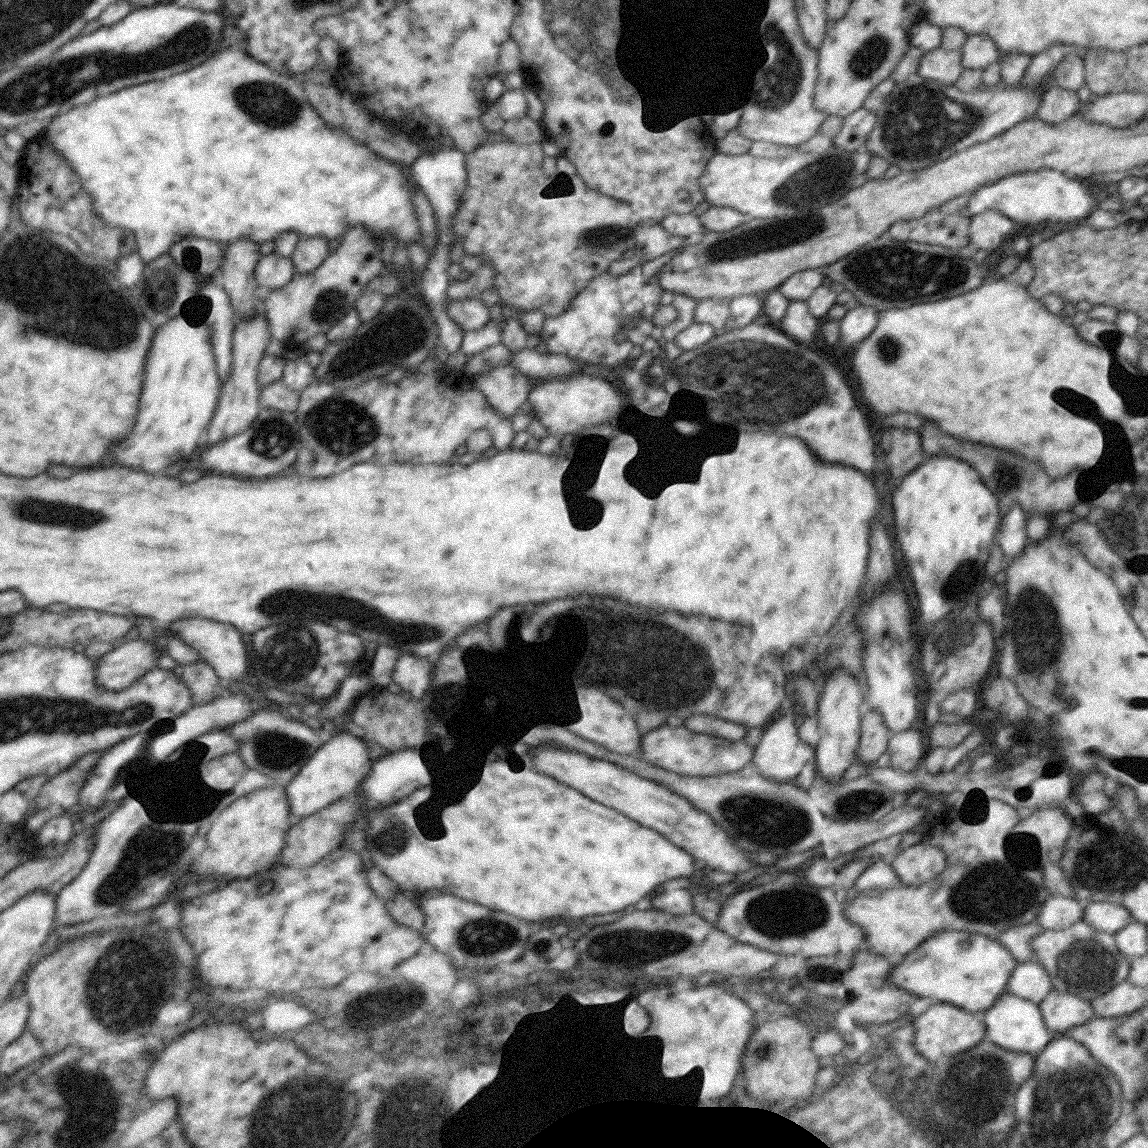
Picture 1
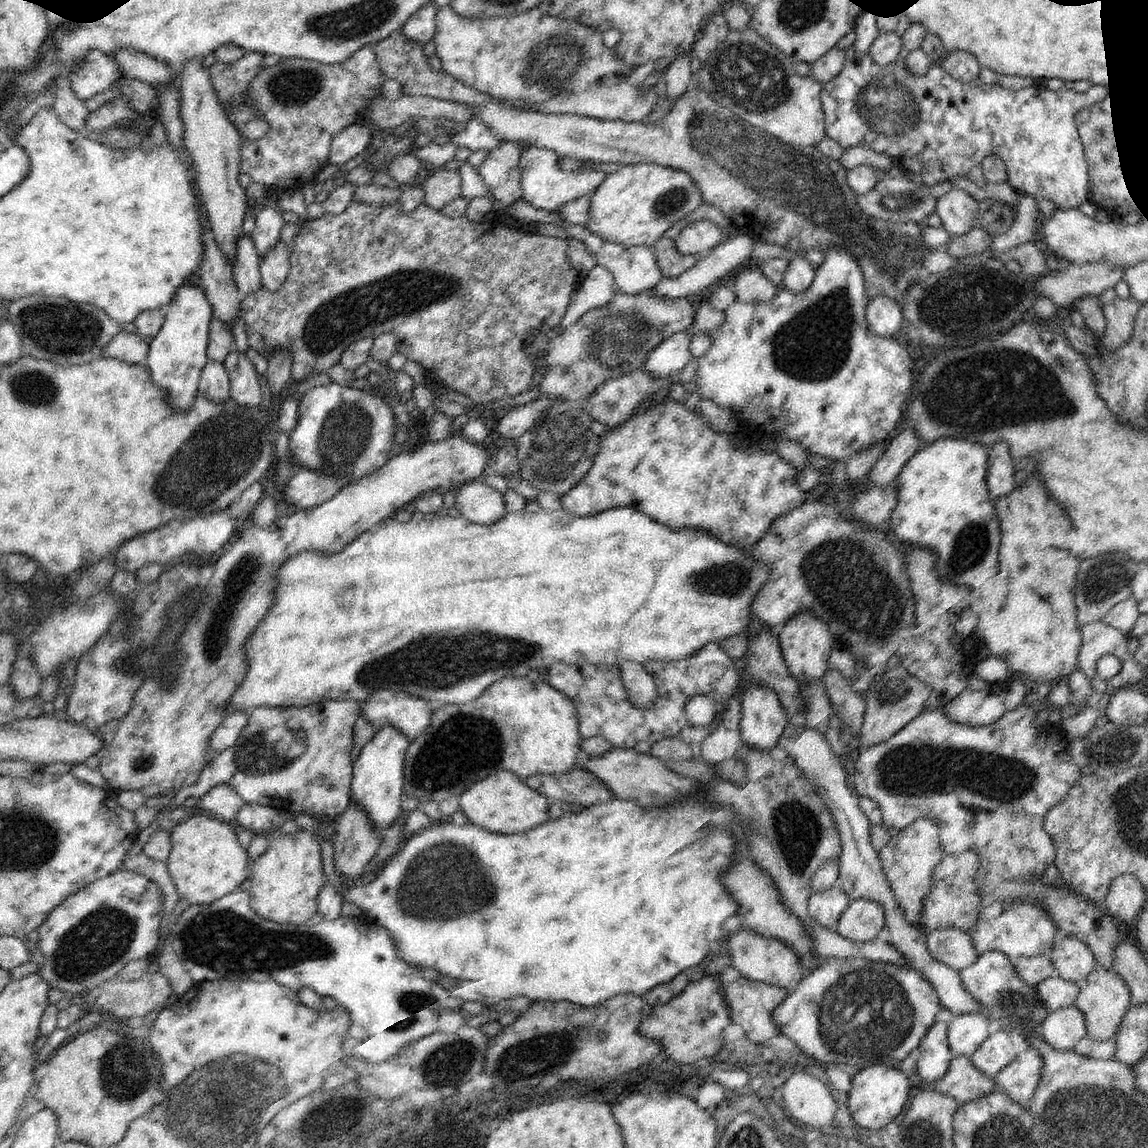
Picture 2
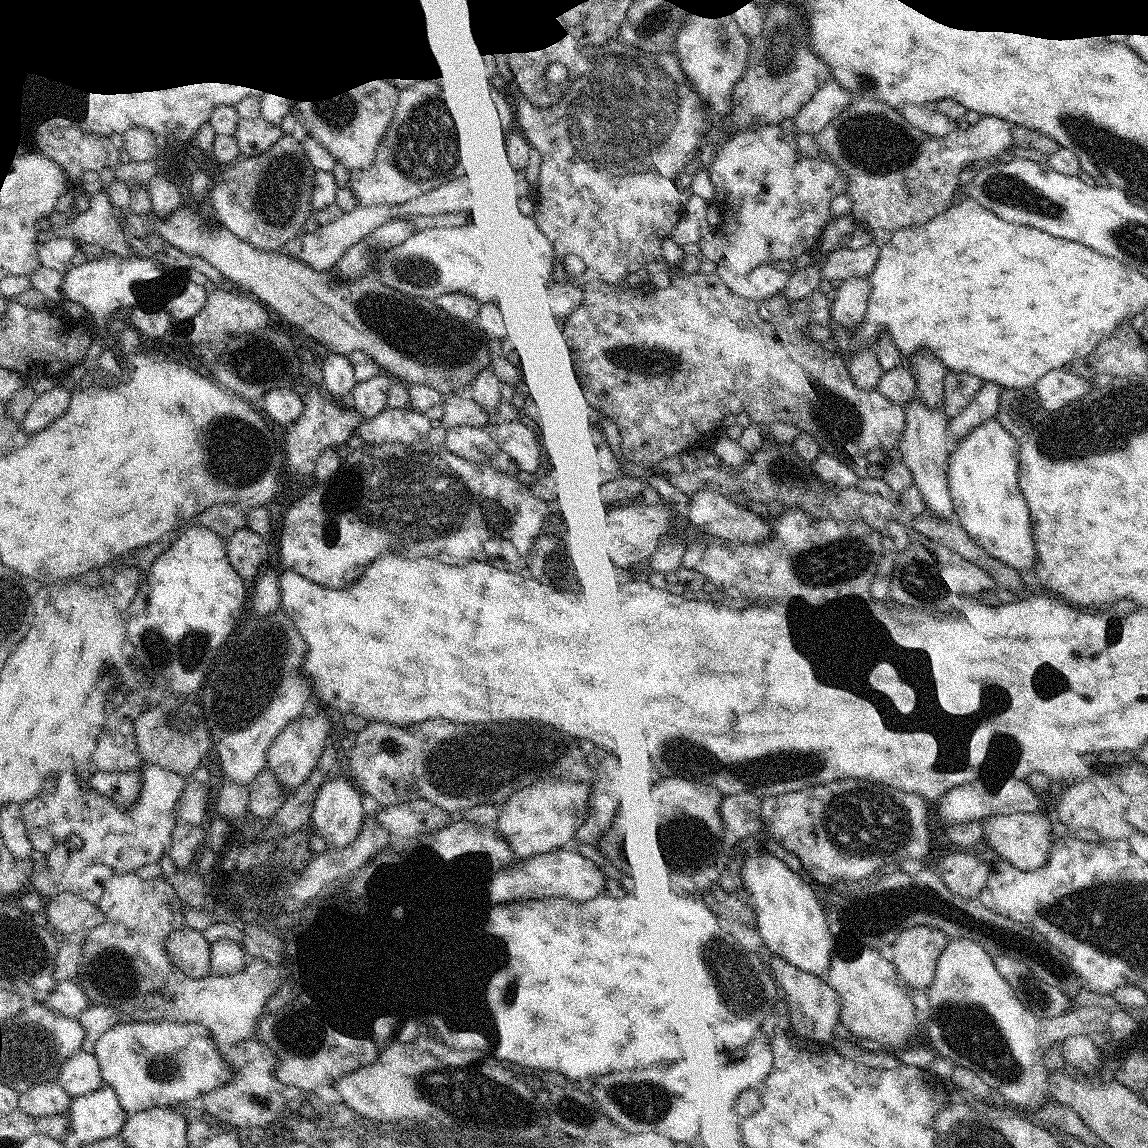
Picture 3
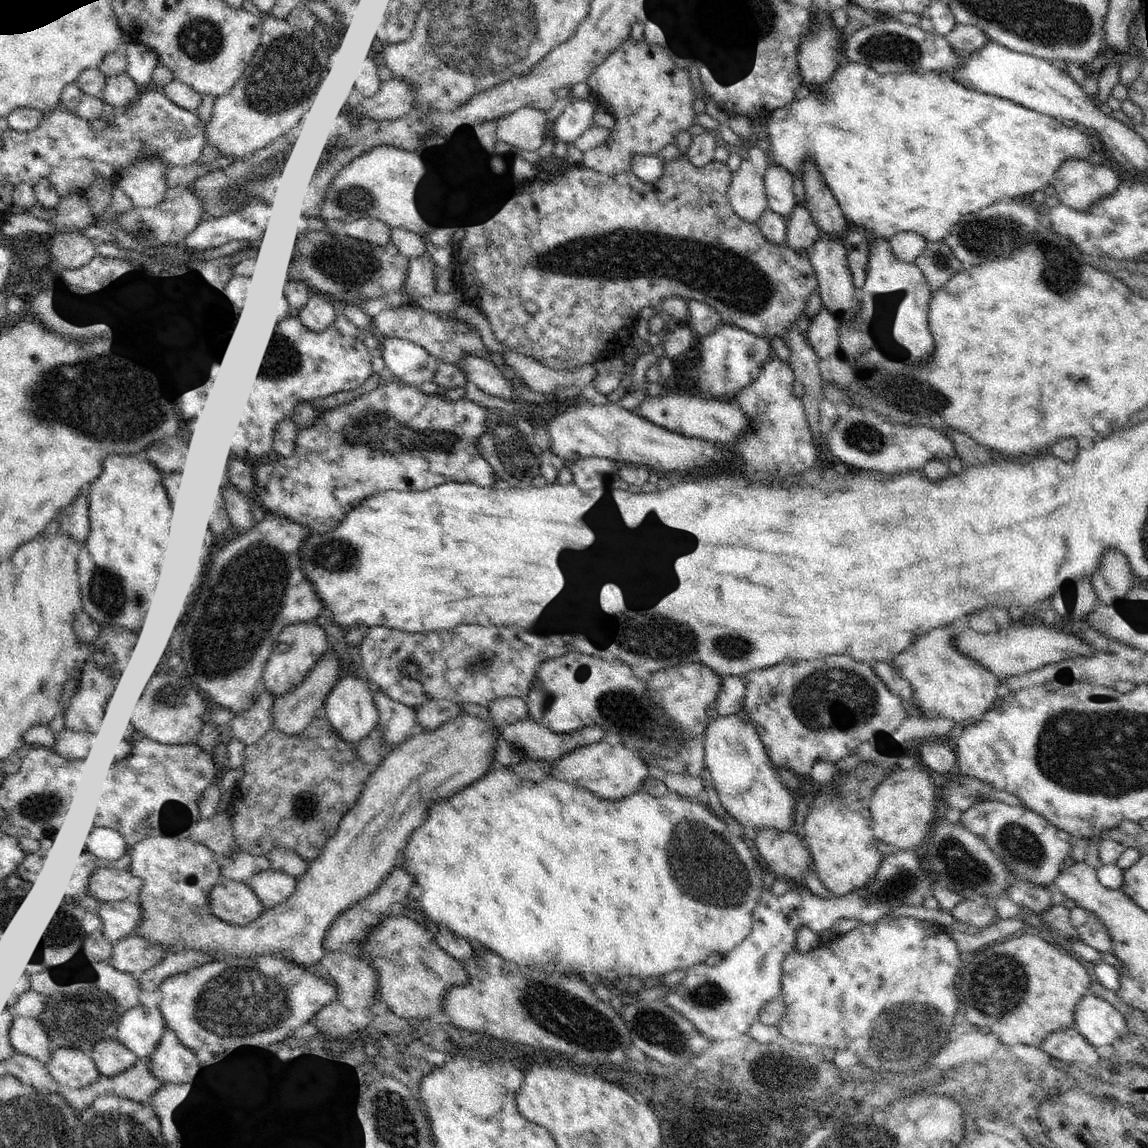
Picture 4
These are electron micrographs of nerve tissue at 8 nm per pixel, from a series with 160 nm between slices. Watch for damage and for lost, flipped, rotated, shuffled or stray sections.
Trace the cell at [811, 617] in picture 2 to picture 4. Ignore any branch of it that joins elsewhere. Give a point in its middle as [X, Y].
[303, 643]

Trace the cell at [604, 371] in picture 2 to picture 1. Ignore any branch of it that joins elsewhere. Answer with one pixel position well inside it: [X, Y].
[709, 311]

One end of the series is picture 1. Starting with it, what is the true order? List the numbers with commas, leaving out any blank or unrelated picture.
1, 3, 4, 2

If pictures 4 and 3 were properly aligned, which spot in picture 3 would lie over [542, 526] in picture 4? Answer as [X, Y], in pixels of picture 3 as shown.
[568, 628]

